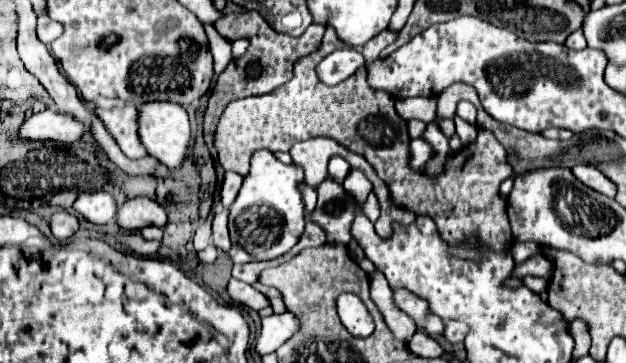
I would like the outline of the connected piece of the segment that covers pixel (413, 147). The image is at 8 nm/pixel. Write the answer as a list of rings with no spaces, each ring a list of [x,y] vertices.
[[[412,139],[412,143],[410,143],[410,167],[422,169],[428,159],[432,159],[432,147],[428,147],[428,143],[424,139]]]

